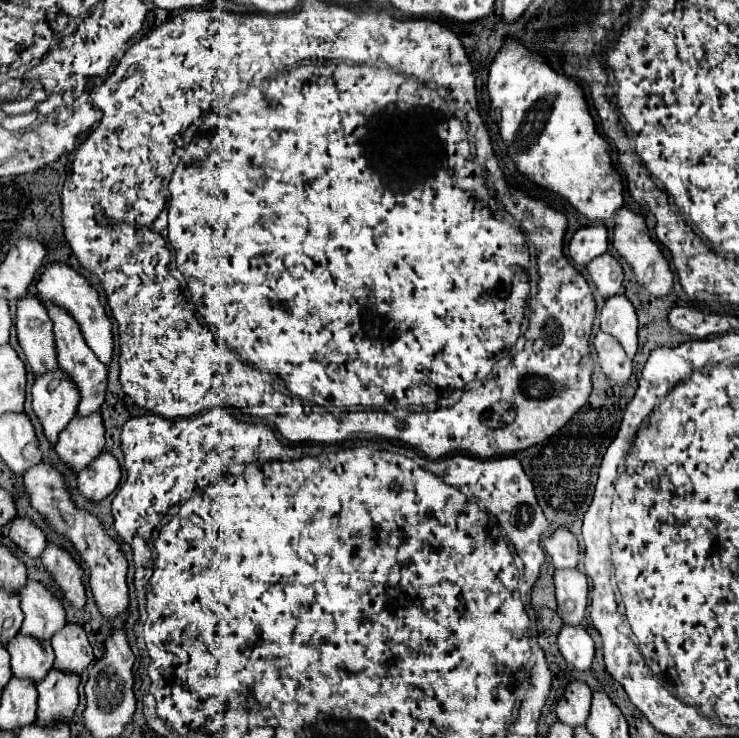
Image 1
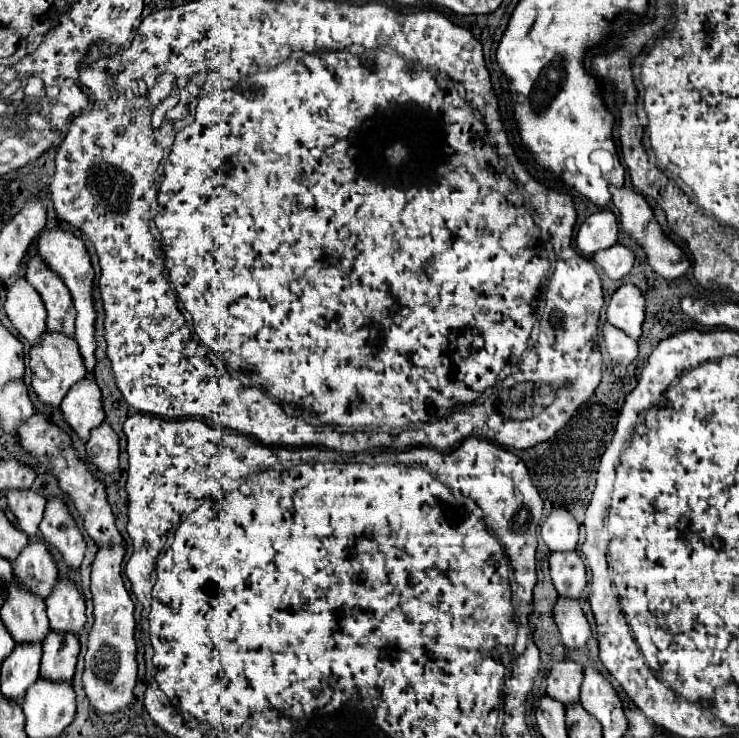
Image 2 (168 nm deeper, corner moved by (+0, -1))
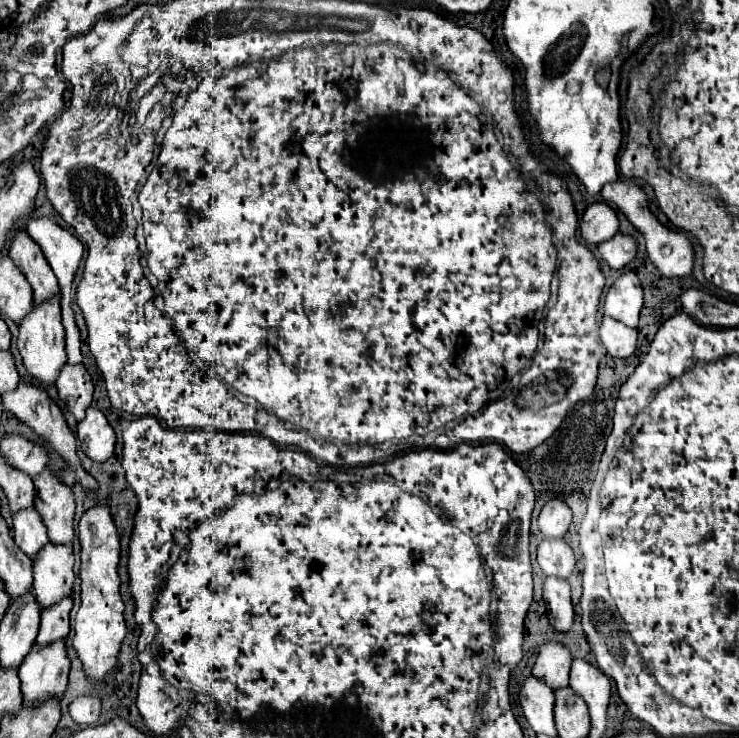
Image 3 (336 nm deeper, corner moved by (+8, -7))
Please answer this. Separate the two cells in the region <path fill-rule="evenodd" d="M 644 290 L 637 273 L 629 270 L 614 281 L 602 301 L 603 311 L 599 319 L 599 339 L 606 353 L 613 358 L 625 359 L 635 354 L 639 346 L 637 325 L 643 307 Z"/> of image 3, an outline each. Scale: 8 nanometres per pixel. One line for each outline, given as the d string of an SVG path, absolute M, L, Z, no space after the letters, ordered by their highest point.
M629 270L614 281L614 285L610 287L610 291L606 294L602 301L603 311L601 315L606 315L612 319L617 319L618 322L625 323L628 327L637 328L639 315L643 307L644 290L637 273L634 270Z
M601 315L599 324L599 339L603 344L606 353L613 358L625 359L635 354L639 346L639 336L637 328L628 327L625 323L618 322L609 316Z

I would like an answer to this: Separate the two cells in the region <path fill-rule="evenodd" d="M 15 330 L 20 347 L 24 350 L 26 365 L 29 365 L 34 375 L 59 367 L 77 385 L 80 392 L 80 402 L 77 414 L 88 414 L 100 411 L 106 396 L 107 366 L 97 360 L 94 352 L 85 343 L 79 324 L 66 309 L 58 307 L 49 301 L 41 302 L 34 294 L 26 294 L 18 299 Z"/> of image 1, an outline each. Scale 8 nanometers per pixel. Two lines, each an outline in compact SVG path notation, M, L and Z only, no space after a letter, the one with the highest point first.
M27 293L19 298L14 322L26 365L31 367L34 375L55 370L58 361L53 324L43 302L34 294Z
M49 301L43 302L50 320L52 320L56 356L58 367L72 379L80 392L80 402L78 404L77 414L88 416L88 414L100 411L102 403L106 396L106 378L108 374L107 366L97 360L94 352L85 343L84 336L80 330L79 324L66 309L58 307Z

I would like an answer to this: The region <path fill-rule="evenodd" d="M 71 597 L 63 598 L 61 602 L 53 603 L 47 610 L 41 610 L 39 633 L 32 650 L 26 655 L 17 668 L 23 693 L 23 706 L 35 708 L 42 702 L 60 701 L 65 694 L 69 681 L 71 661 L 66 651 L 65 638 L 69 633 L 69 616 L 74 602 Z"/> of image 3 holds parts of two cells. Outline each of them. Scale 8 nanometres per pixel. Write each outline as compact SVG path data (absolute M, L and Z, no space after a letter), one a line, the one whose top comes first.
M71 597L53 603L47 610L41 610L39 633L36 642L39 646L65 639L69 633L69 616L74 602Z
M64 640L48 643L45 646L39 646L37 642L34 642L32 650L17 668L23 693L23 706L27 706L28 709L35 708L45 701L60 701L65 694L71 661Z

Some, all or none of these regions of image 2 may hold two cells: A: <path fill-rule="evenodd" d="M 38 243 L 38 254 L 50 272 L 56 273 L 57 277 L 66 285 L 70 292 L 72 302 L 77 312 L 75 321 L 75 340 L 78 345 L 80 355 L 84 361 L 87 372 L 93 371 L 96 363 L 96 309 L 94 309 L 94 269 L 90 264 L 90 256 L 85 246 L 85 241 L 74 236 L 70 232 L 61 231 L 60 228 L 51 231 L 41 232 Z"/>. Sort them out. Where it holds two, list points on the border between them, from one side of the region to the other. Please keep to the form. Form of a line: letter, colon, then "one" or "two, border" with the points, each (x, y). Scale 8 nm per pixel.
A: one

